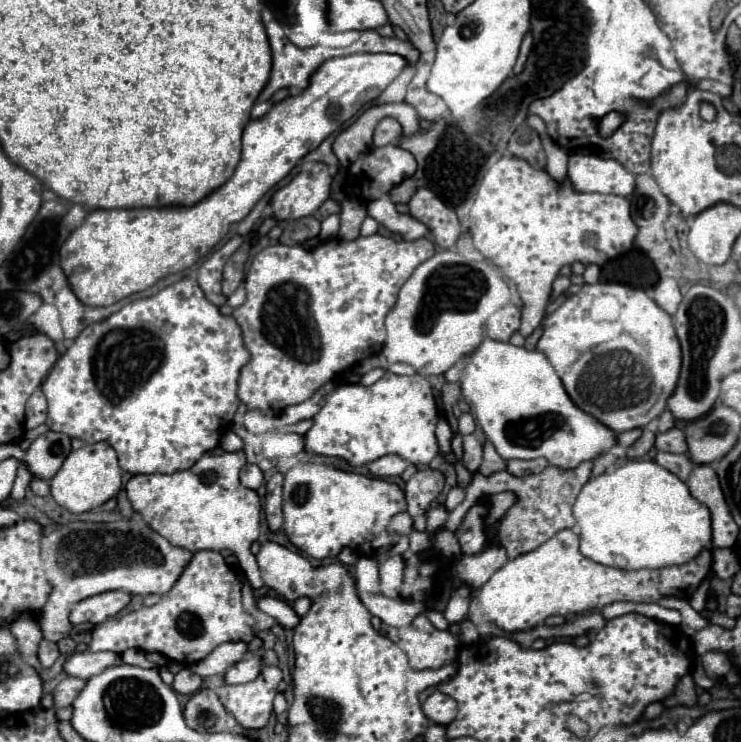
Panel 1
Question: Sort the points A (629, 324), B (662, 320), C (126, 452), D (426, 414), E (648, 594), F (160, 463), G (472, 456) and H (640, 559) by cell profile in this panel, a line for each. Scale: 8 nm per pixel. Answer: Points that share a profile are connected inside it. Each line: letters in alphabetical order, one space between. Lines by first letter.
A B
C F
D
E
G
H

